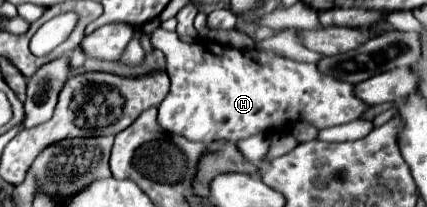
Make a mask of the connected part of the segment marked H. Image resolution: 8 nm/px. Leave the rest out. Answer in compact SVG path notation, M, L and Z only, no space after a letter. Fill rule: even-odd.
M161 27L149 33L149 39L151 45L165 55L170 79L169 93L159 105L157 123L163 131L183 135L191 141L211 143L225 139L237 143L301 119L317 129L325 129L355 121L367 109L367 105L353 95L351 83L331 79L309 63L295 63L259 49L233 49L215 41L189 45L179 41L177 33Z

